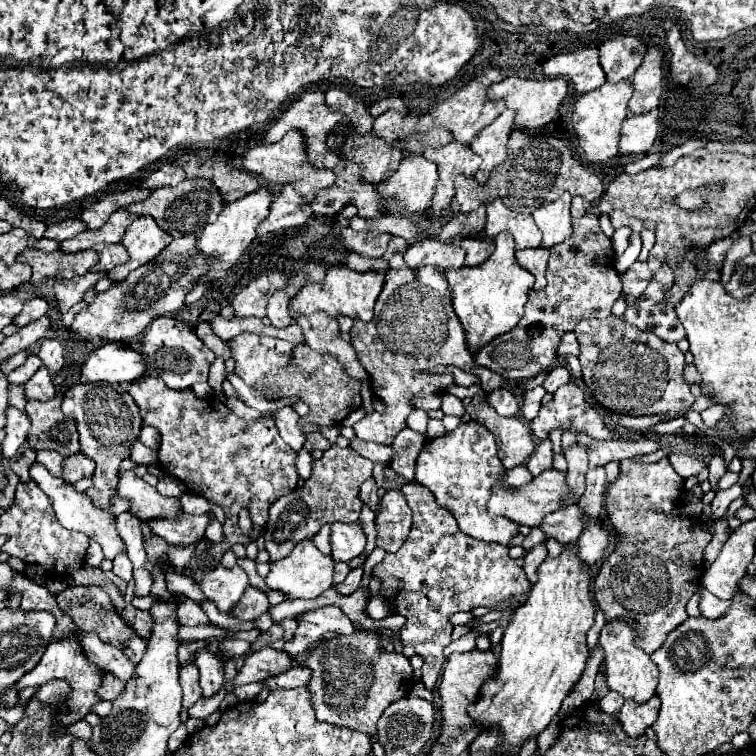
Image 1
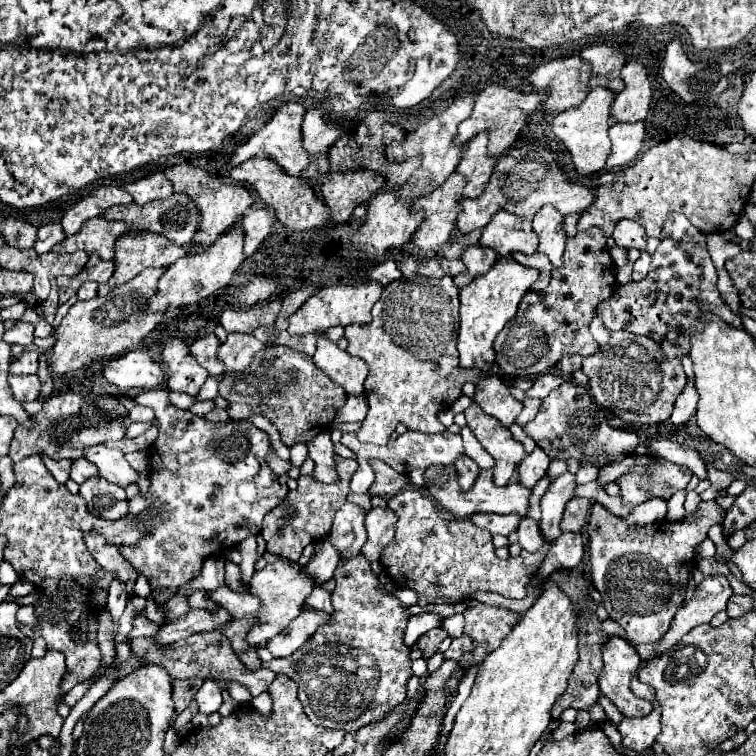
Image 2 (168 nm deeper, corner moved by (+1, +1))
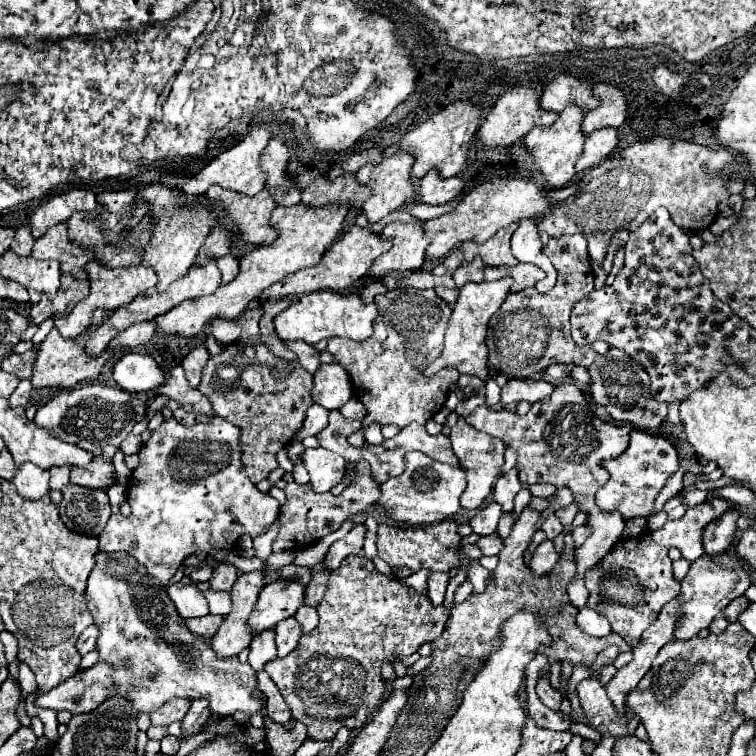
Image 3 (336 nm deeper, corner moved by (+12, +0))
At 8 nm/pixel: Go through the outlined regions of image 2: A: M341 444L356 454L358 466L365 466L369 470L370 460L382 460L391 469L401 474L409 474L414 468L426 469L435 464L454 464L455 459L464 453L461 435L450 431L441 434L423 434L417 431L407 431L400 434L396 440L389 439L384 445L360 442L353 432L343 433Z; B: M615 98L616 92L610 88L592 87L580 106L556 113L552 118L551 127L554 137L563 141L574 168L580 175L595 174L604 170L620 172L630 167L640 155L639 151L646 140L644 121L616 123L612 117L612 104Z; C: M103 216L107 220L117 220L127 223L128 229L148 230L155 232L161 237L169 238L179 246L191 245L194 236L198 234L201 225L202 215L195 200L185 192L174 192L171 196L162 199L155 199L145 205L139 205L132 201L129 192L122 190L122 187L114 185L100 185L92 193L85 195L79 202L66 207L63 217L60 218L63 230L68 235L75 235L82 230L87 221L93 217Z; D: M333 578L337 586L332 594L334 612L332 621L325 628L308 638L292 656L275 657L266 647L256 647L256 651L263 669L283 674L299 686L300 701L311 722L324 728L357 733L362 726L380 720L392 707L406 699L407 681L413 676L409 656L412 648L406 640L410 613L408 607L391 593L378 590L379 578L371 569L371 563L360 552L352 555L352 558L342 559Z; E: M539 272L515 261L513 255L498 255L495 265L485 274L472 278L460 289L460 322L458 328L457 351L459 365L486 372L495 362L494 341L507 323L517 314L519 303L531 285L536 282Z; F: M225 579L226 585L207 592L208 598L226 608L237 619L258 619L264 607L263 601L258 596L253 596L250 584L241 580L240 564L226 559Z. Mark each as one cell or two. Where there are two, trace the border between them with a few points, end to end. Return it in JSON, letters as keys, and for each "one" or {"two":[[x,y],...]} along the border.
{"A":"one","B":{"two":[[614,121],[607,131],[611,147],[606,158],[605,169]]},"C":{"two":[[131,202],[113,204],[102,215]]},"D":"one","E":"one","F":{"two":[[226,586],[235,591],[250,593]]}}

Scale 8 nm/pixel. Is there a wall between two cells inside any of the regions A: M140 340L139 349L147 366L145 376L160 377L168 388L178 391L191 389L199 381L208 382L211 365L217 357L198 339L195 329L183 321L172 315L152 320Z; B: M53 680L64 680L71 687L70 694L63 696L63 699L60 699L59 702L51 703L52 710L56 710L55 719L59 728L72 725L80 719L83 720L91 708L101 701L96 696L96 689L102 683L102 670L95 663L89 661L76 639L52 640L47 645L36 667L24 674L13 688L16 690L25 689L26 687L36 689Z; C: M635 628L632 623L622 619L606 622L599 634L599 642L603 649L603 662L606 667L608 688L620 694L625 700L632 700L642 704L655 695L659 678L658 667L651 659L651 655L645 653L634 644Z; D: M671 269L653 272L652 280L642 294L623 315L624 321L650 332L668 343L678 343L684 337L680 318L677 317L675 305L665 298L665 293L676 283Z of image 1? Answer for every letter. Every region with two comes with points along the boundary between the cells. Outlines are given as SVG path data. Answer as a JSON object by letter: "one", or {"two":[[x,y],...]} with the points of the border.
{"A":"one","B":"one","C":"one","D":"one"}

